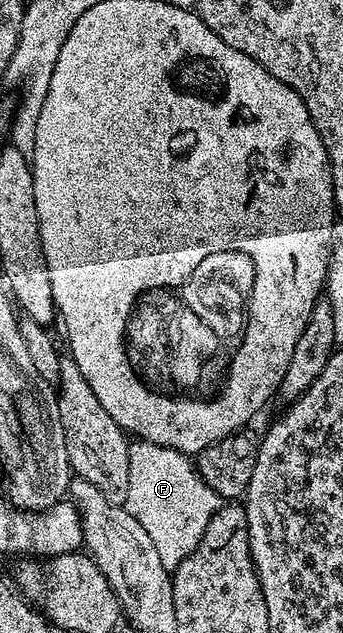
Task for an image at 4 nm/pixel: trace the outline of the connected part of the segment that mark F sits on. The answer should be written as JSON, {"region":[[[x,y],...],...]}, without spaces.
{"region":[[[130,442],[125,508],[148,532],[157,555],[163,559],[168,555],[174,564],[182,562],[200,544],[204,528],[208,528],[208,520],[212,520],[219,505],[218,494],[204,484],[191,455],[151,442]]]}

